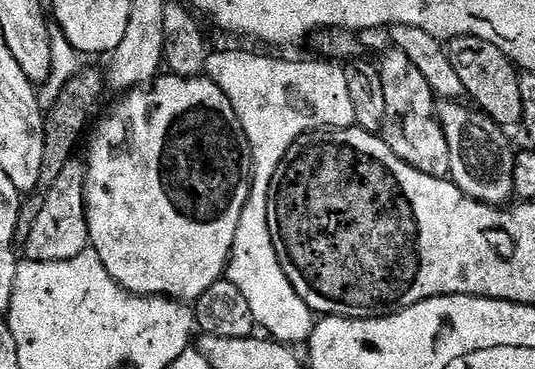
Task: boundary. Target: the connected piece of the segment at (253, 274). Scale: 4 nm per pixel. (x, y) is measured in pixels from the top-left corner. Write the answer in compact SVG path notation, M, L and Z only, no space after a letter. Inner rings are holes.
M238 49L211 52L206 58L205 76L214 81L224 95L228 95L242 124L252 158L250 194L244 211L240 211L236 239L232 239L230 263L224 277L244 295L255 326L279 344L309 342L316 314L304 299L300 299L296 287L292 287L288 275L284 275L280 267L280 259L272 243L272 231L268 231L268 191L286 152L295 141L315 131L348 129L354 125L345 68L325 59L313 60L277 61L274 57L241 53Z

